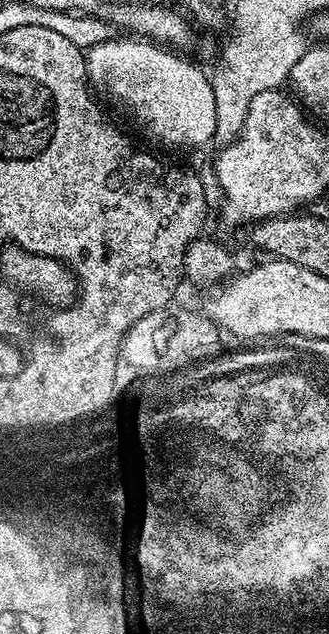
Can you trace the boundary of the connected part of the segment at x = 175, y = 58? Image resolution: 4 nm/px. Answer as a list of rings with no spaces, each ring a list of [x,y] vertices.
[[[120,35],[115,40],[98,43],[87,50],[86,60],[91,88],[96,91],[101,89],[106,96],[113,97],[120,105],[125,105],[132,112],[133,119],[144,128],[146,136],[153,137],[164,145],[173,145],[176,149],[192,149],[195,145],[204,145],[213,140],[215,105],[209,74],[203,73],[198,66],[191,65],[184,55],[148,39]]]

